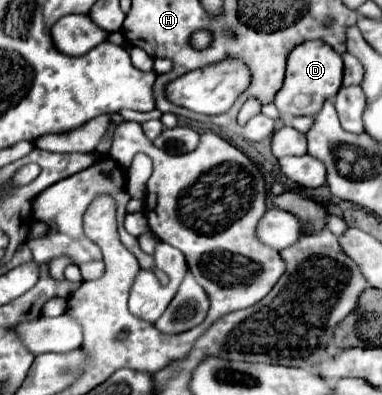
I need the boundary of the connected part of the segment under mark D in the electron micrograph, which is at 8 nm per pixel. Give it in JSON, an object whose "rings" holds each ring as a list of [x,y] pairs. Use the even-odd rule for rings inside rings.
{"rings":[[[305,41],[293,49],[293,53],[287,57],[287,73],[285,83],[279,89],[275,97],[275,105],[281,111],[281,115],[317,115],[323,103],[341,87],[343,77],[343,59],[339,53],[335,53],[327,43],[323,41]]]}

